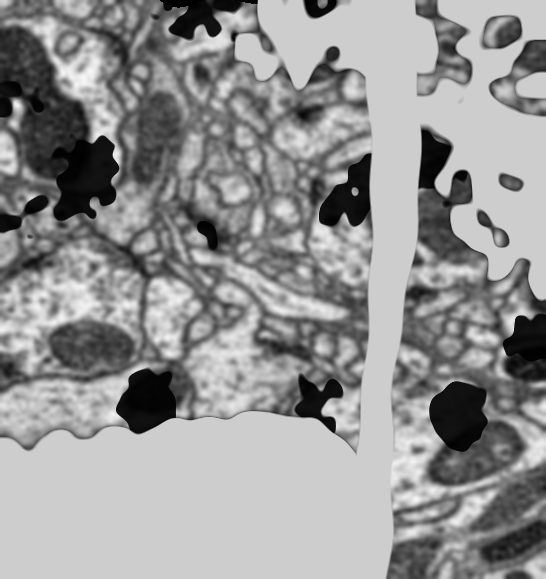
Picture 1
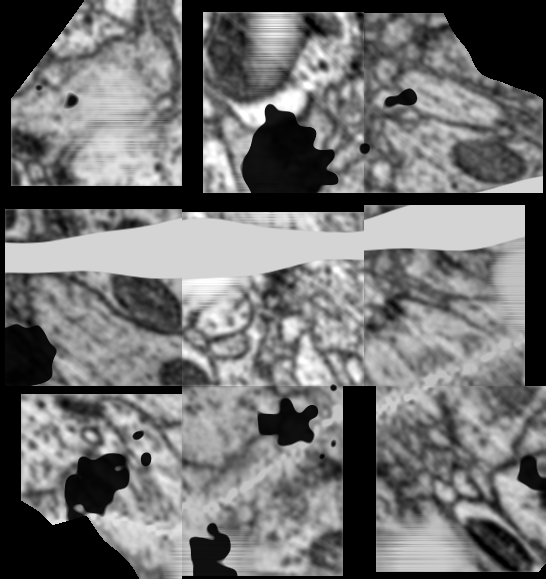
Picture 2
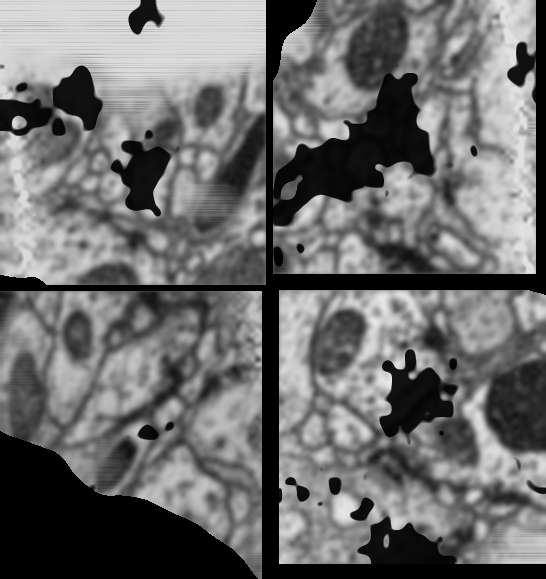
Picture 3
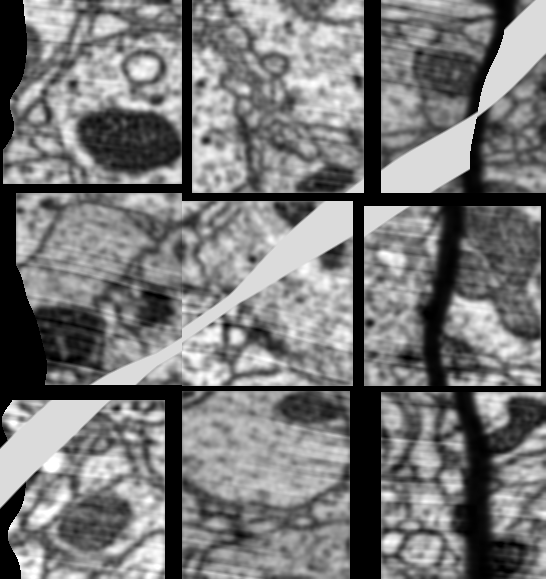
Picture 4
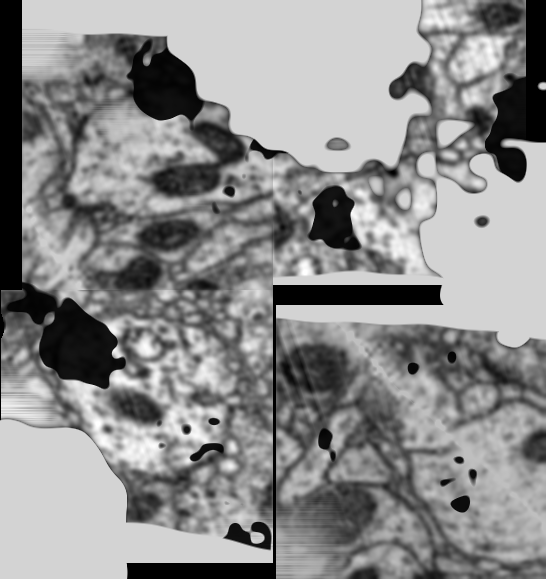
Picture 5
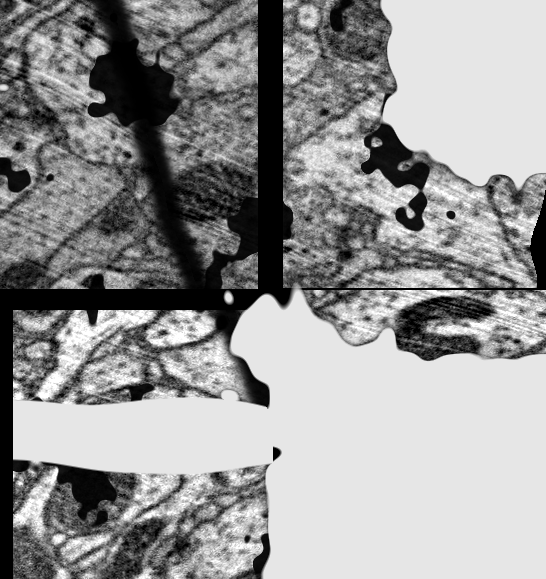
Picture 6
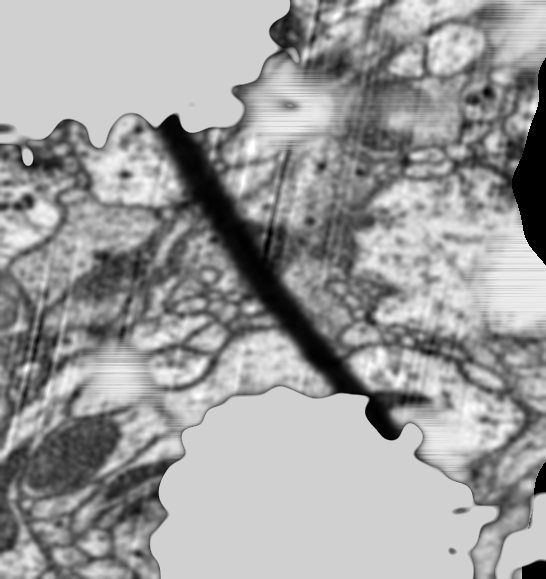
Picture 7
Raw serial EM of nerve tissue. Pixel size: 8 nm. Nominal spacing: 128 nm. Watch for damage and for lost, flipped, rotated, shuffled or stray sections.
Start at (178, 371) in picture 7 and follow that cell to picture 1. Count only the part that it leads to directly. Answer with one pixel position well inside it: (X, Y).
(81, 314)

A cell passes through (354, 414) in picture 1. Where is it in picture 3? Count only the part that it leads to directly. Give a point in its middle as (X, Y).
(95, 296)

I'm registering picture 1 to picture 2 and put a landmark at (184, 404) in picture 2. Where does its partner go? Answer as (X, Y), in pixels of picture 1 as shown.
(218, 407)

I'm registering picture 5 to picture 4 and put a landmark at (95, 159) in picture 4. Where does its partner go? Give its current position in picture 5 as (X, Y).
(87, 414)

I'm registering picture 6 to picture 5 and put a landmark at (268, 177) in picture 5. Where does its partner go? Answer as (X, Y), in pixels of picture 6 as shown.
(523, 326)

